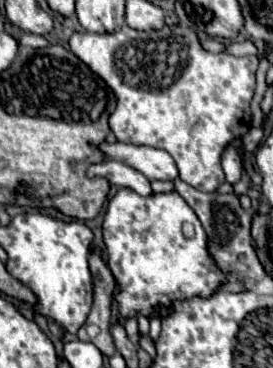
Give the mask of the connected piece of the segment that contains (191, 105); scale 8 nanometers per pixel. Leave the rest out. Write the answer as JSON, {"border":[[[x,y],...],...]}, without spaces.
{"border":[[[123,25],[115,33],[73,33],[69,39],[71,51],[97,73],[115,93],[117,107],[109,117],[109,127],[117,141],[133,145],[149,145],[165,149],[179,167],[179,177],[199,191],[215,191],[223,181],[221,153],[233,141],[249,131],[249,103],[255,91],[257,55],[235,57],[229,53],[209,53],[201,47],[197,33],[189,27],[163,27],[161,31],[135,31]]]}

